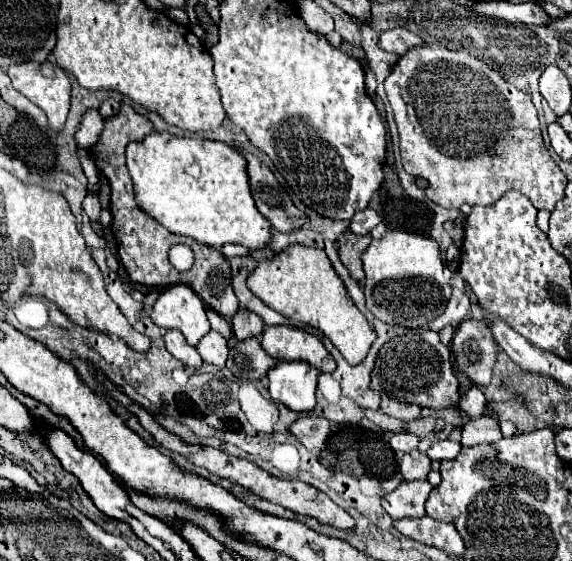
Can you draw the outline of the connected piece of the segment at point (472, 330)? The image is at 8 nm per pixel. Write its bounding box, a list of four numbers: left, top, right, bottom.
[451,320,495,386]

